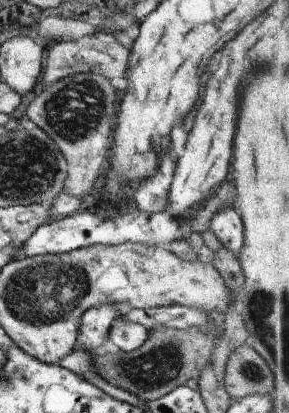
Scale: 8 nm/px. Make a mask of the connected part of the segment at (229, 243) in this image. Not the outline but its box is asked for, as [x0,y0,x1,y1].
[209,207,243,254]

